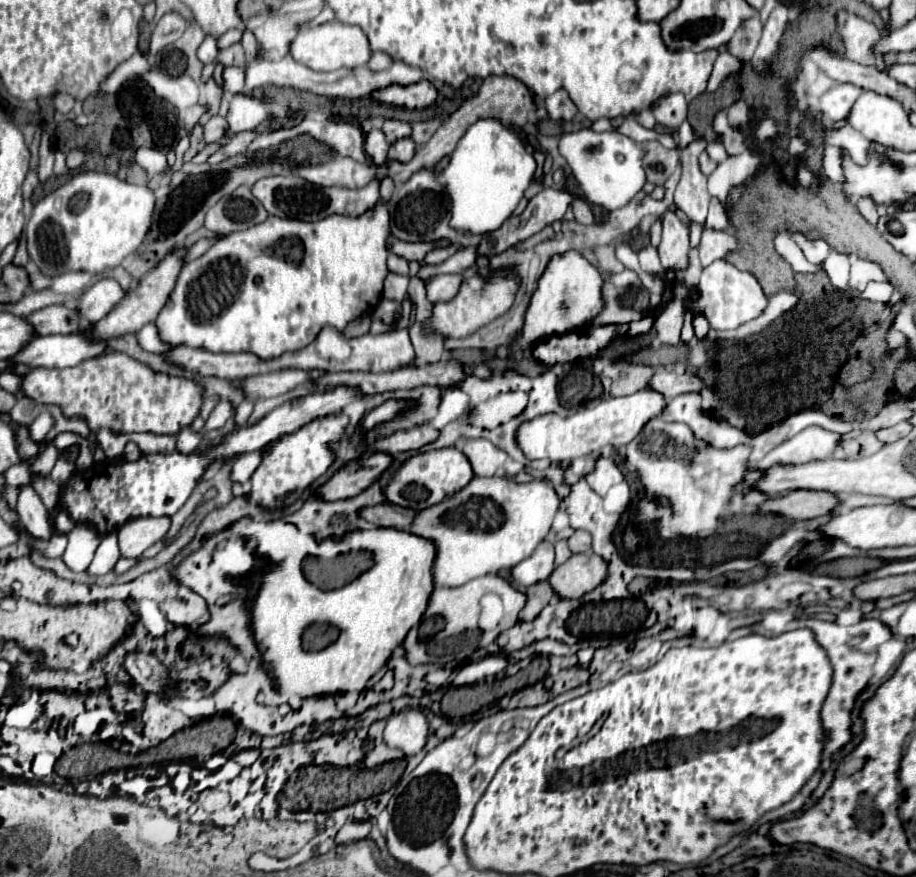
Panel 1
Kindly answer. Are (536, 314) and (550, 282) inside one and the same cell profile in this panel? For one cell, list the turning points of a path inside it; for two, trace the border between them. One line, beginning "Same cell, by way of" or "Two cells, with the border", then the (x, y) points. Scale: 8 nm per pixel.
Same cell, by way of (545, 296)

